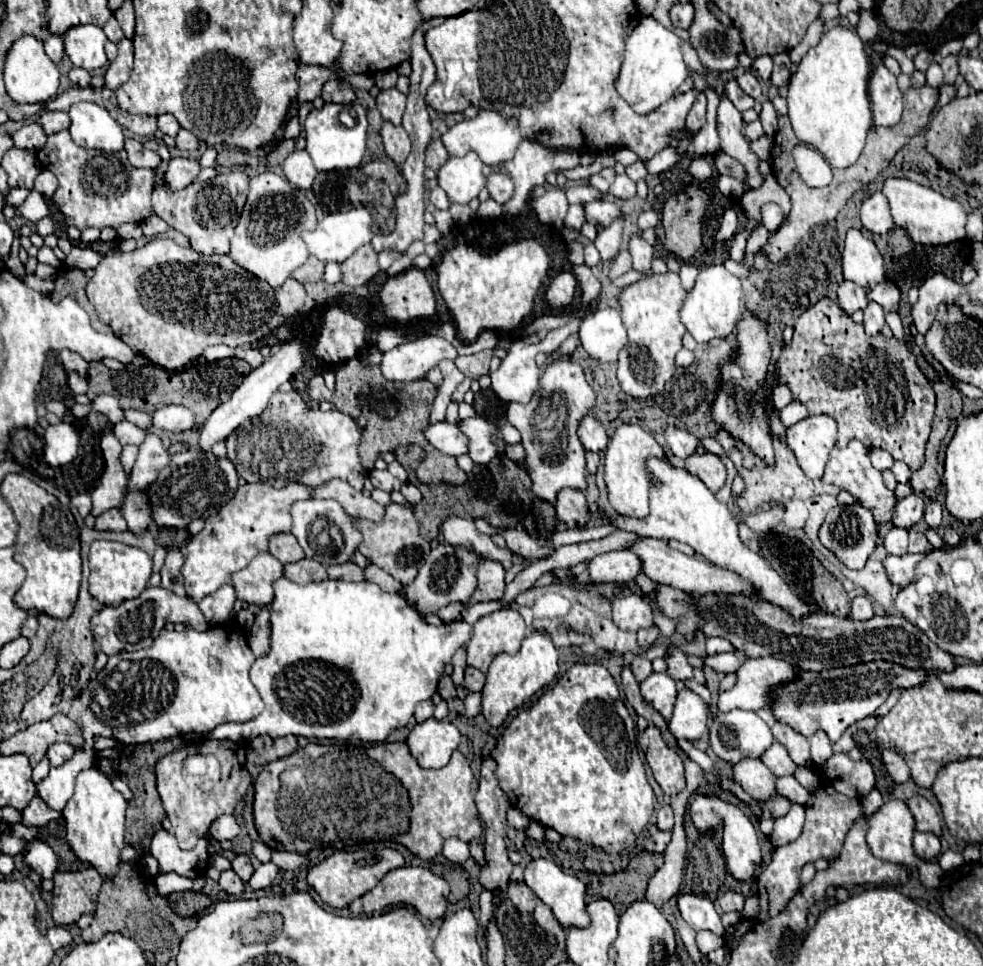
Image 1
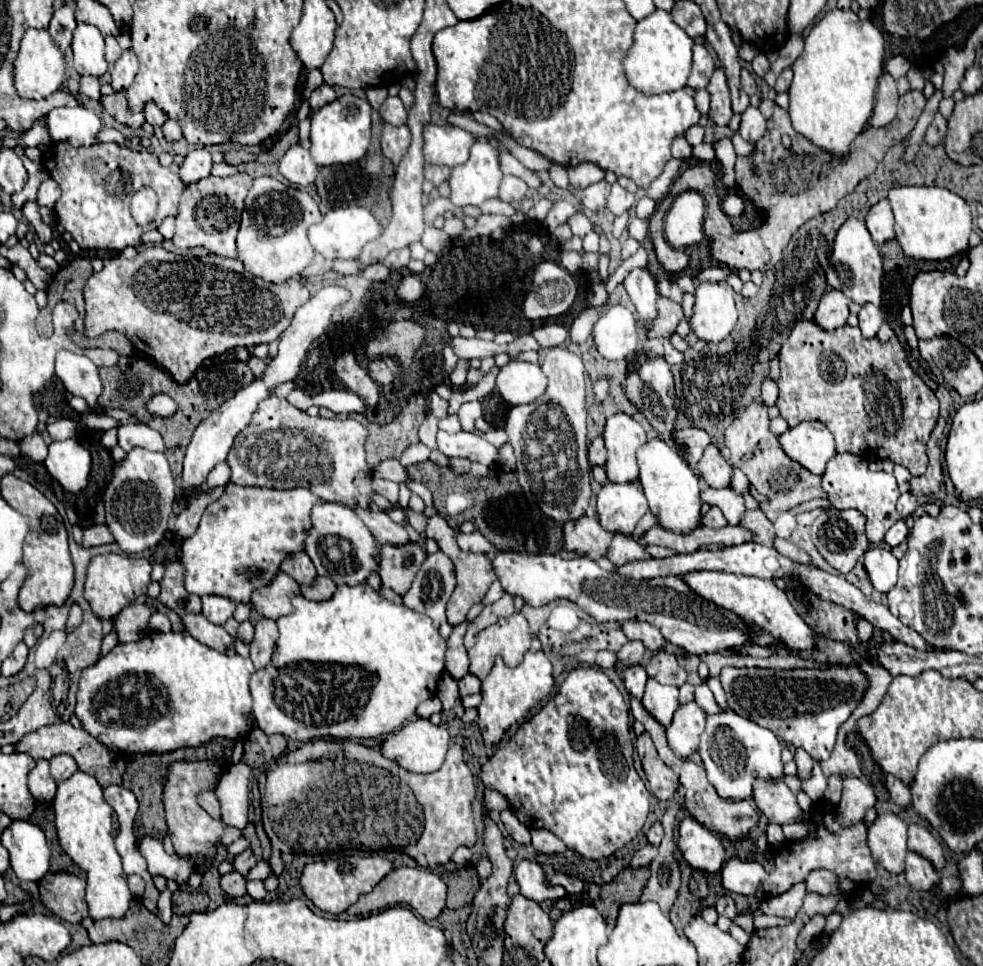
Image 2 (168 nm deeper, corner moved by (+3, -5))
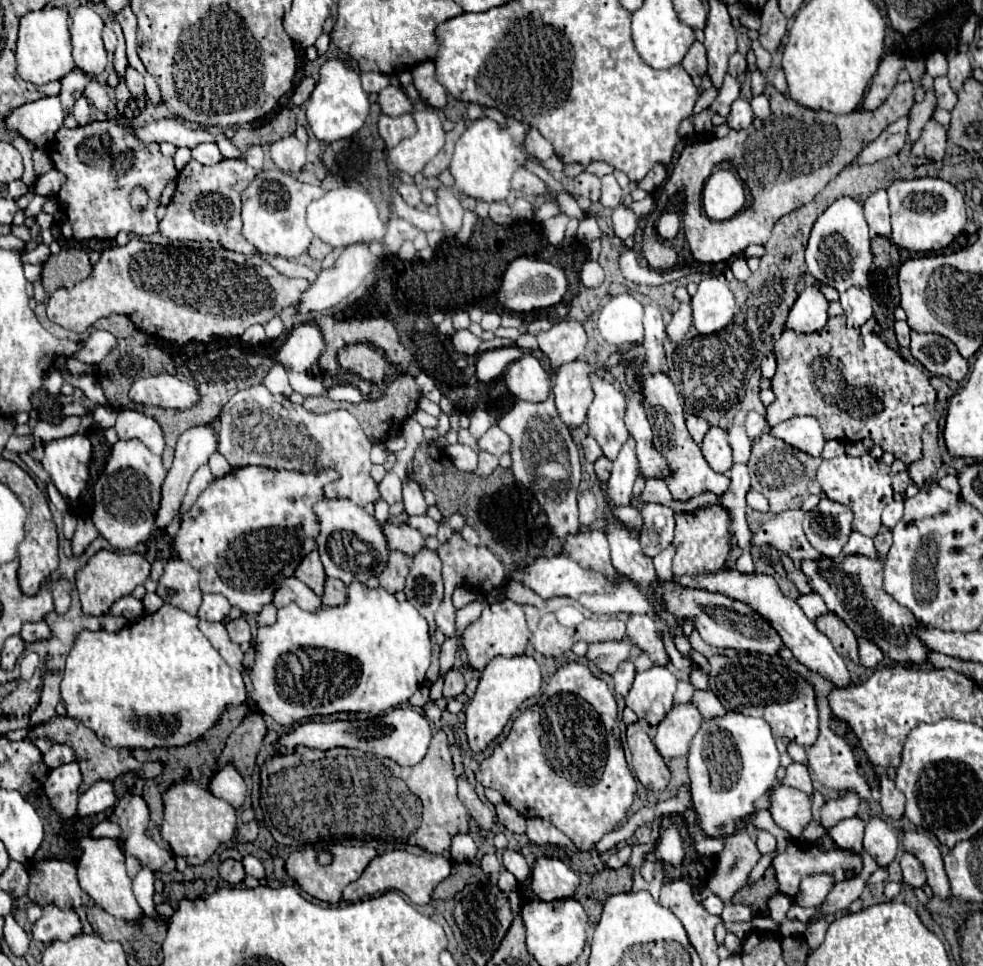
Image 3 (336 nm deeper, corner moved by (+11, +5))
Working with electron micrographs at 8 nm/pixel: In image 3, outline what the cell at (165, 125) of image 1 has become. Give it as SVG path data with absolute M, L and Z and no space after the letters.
M132 67L126 69L126 83L128 83L128 91L130 91L132 99L144 97L144 77L138 71L134 71Z

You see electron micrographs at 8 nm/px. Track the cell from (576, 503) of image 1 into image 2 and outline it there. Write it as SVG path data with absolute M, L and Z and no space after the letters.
M584 515L578 521L564 523L564 539L568 551L598 561L600 557L606 557L612 535L600 527L598 519Z

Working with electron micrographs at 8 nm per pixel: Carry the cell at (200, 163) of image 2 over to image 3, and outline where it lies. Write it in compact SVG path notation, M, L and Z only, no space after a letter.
M200 143L196 147L192 147L192 159L200 161L202 165L214 165L218 161L222 161L222 153L218 151L218 145L214 143Z

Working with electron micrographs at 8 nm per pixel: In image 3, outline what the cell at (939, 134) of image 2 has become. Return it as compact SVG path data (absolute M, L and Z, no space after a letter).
M932 117L924 129L918 141L912 145L912 153L918 157L928 157L934 161L942 161L946 149L946 129Z

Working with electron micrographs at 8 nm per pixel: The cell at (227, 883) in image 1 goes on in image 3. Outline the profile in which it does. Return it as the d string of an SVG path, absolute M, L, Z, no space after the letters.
M228 859L220 865L220 877L224 881L228 881L230 885L238 885L244 881L246 873L244 873L244 867L240 861L234 861L234 859Z

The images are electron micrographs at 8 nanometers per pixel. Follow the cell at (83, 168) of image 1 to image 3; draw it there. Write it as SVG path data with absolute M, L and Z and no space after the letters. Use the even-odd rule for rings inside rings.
M106 119L106 121L92 121L92 123L88 123L84 127L76 127L76 129L62 127L56 133L56 139L48 149L48 155L54 161L54 167L66 175L66 181L56 199L58 199L62 213L72 223L74 239L78 239L78 241L82 241L82 239L114 239L120 231L134 233L138 237L148 237L158 231L156 207L158 207L160 195L168 183L176 181L176 175L178 175L178 169L174 167L174 159L162 155L158 145L144 143L138 137L132 137L132 133L128 133L122 125L116 125L116 121ZM134 185L142 185L150 195L150 203L142 213L134 213L128 203L128 193Z

